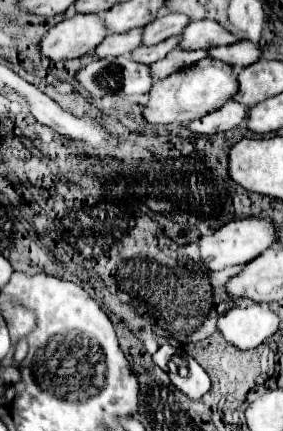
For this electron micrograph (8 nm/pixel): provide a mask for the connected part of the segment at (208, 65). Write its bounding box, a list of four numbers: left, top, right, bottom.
[142,59,238,125]

